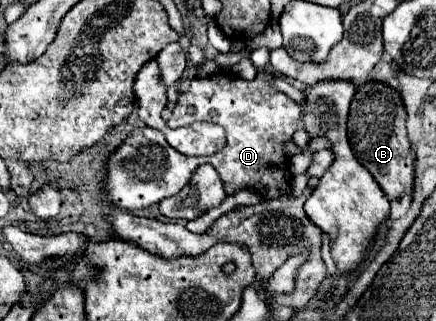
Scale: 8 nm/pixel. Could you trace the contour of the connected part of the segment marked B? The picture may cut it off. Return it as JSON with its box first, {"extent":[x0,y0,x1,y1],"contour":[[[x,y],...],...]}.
{"extent":[348,81,414,201],"contour":[[[368,81],[356,91],[348,115],[348,137],[356,159],[372,173],[390,201],[400,199],[404,193],[412,195],[414,159],[406,133],[406,109],[394,89],[384,83]]]}

